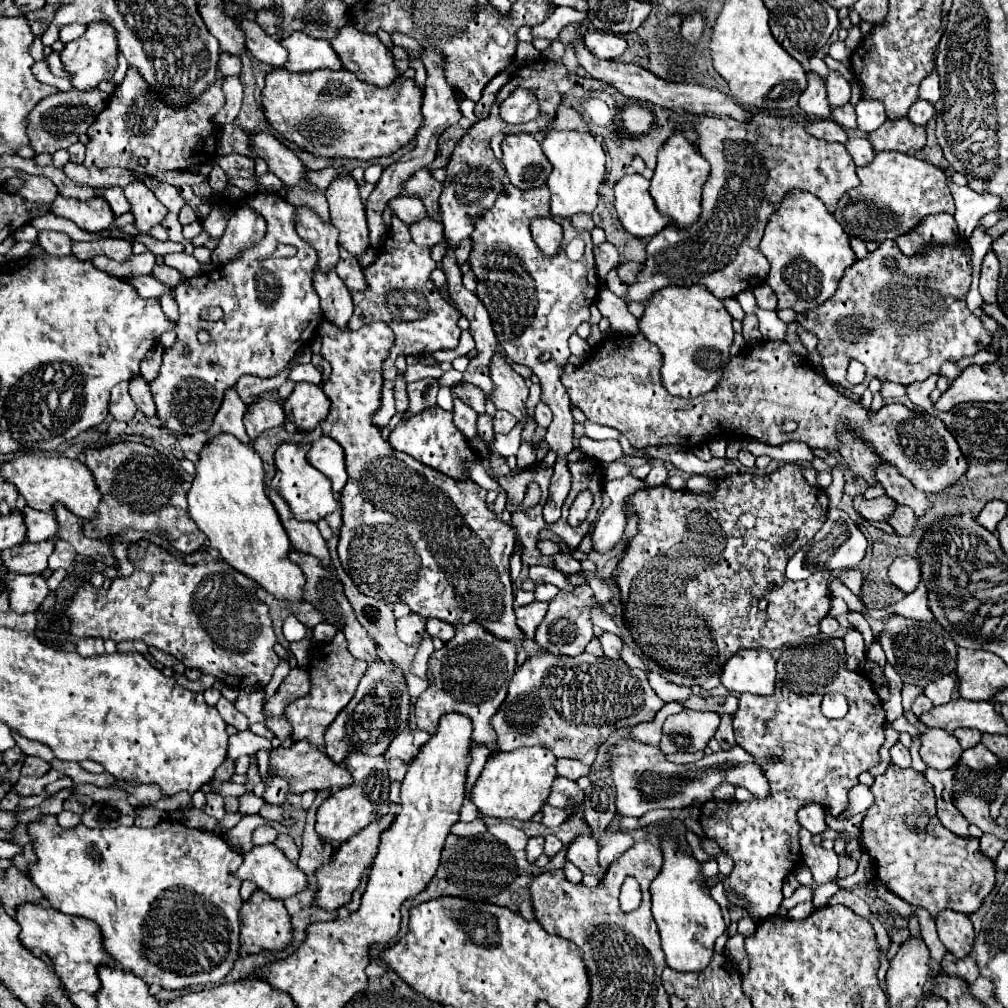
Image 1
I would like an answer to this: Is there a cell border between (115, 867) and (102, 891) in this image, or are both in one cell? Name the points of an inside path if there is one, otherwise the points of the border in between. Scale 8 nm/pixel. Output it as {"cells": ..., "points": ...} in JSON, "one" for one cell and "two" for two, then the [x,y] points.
{"cells":"one","points":[[104,887]]}

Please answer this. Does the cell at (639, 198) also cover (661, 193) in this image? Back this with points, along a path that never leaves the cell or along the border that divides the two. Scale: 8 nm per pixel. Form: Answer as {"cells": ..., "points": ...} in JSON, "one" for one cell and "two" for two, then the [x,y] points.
{"cells":"two","points":[[650,181],[649,192],[652,196],[653,202],[656,202],[657,208],[660,210],[660,213],[668,215],[668,217],[671,218],[671,224]]}

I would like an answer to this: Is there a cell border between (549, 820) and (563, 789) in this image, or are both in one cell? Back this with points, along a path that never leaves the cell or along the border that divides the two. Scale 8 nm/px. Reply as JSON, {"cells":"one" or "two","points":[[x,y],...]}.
{"cells":"two","points":[[547,804],[557,808],[557,810],[564,810],[565,812],[567,812],[568,815]]}

